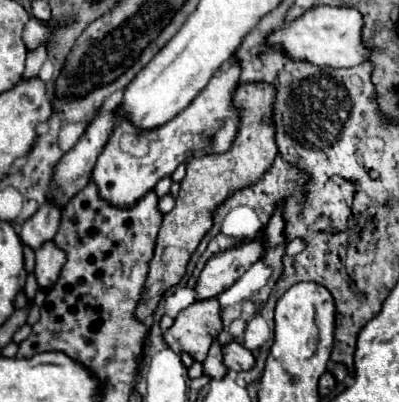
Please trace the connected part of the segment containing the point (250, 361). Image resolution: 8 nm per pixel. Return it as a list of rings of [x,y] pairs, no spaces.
[[[233,340],[223,346],[223,364],[229,370],[241,372],[241,370],[249,370],[255,364],[255,358],[247,348],[243,348],[239,342]]]

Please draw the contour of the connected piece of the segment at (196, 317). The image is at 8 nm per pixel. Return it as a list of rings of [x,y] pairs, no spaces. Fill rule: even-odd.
[[[215,298],[193,302],[179,312],[173,326],[163,332],[167,346],[177,354],[191,354],[197,362],[207,358],[211,342],[221,332],[221,308]]]

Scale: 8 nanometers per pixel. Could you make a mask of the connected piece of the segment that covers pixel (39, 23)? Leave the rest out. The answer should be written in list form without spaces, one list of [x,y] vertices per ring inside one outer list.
[[[31,18],[27,24],[25,24],[25,32],[23,32],[23,42],[29,50],[35,50],[39,48],[39,44],[47,44],[51,40],[51,24],[49,22],[43,22],[43,20],[37,20],[37,18]]]

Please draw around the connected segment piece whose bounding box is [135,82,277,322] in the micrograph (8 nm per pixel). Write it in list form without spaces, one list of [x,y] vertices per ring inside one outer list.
[[[259,82],[259,84],[241,84],[235,94],[233,94],[233,106],[239,110],[239,128],[237,128],[237,138],[233,142],[233,146],[223,152],[223,154],[205,154],[205,156],[195,156],[187,162],[187,174],[181,180],[181,192],[179,198],[175,202],[175,208],[163,216],[163,224],[157,236],[157,244],[155,244],[155,254],[149,262],[149,274],[145,280],[145,290],[143,296],[137,304],[135,310],[135,318],[139,322],[145,322],[147,316],[153,314],[153,310],[157,308],[159,300],[163,298],[165,290],[169,290],[171,286],[175,286],[183,276],[185,276],[185,268],[187,262],[191,258],[191,254],[197,250],[201,238],[205,236],[205,232],[211,228],[211,214],[215,210],[215,206],[219,206],[229,194],[233,194],[235,190],[241,190],[253,182],[257,182],[273,164],[275,156],[277,156],[277,146],[273,140],[273,124],[271,124],[271,114],[273,114],[273,102],[275,102],[275,88],[271,84]]]

